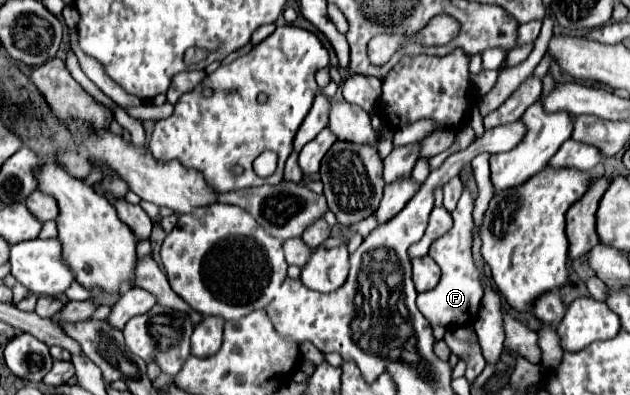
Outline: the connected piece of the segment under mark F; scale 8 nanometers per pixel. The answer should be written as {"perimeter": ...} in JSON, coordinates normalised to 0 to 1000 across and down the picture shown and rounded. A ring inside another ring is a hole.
{"perimeter":[[[738,478],[725,514],[725,529],[716,539],[719,575],[703,600],[687,610],[687,620],[681,630],[679,646],[687,651],[687,661],[698,676],[700,704],[690,732],[662,747],[662,782],[684,818],[684,828],[700,823],[710,833],[710,828],[716,828],[716,818],[741,823],[741,818],[754,813],[754,803],[760,792],[767,732],[763,732],[751,656],[748,656],[748,575],[751,575],[748,534],[751,534],[751,499]]]}

